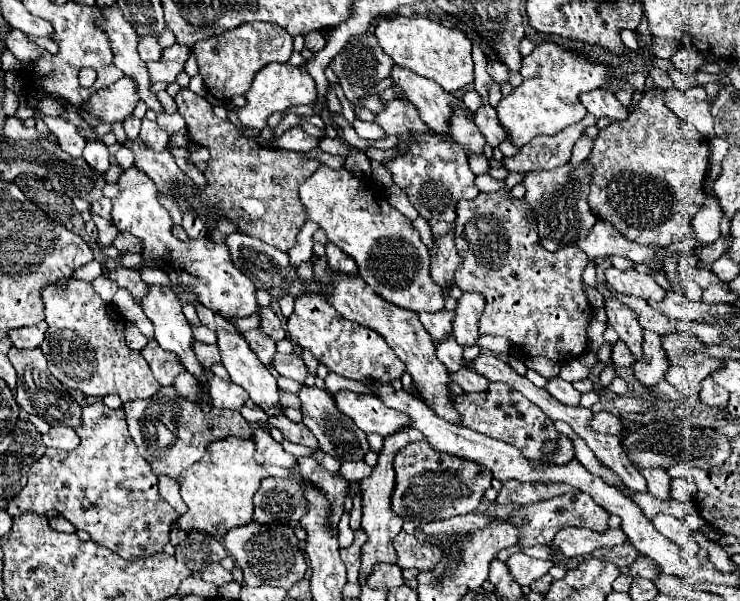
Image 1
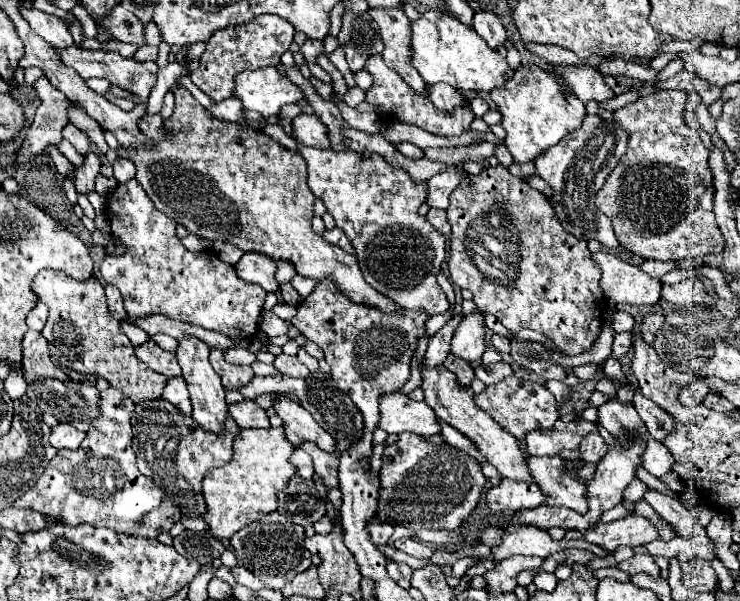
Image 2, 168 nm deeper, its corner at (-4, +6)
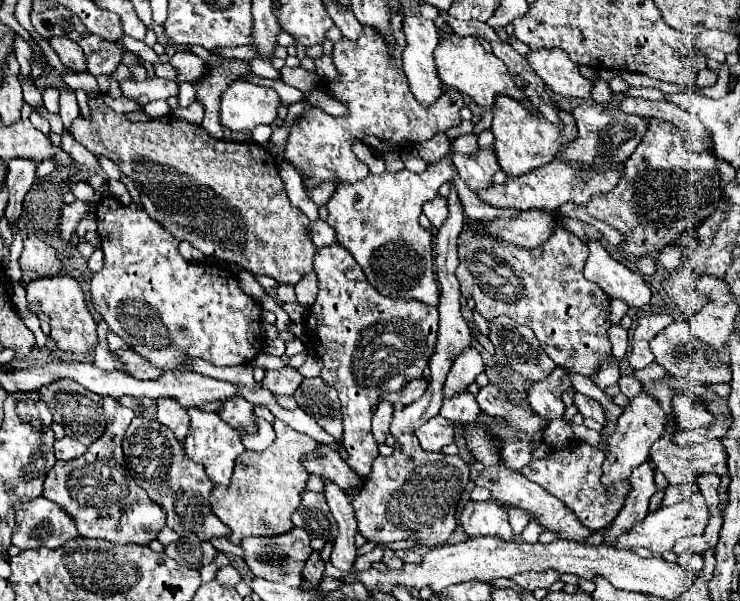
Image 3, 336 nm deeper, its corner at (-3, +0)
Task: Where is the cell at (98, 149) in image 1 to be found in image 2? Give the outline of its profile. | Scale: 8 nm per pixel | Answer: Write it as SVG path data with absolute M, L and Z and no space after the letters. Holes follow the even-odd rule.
M87 153L83 165L75 171L75 187L79 193L89 193L95 189L95 179L101 175L101 159L97 153Z

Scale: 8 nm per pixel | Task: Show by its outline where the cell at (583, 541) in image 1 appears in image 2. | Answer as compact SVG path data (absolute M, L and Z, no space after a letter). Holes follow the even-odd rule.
M629 515L625 519L617 519L611 523L599 523L597 527L583 531L581 537L589 543L601 545L603 549L617 549L619 545L645 545L653 539L659 539L655 525L641 517L641 515Z

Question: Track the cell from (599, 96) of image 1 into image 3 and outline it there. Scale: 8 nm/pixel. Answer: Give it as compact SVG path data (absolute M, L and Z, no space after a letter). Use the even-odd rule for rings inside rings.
M536 49L526 55L534 73L562 97L590 97L592 83L578 73L578 65L562 49Z

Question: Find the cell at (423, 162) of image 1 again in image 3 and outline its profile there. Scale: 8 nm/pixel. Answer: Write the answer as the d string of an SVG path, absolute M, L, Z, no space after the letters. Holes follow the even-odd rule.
M436 197L436 199L432 199L432 201L428 201L428 203L424 203L424 215L430 219L430 223L432 223L432 227L440 227L442 223L444 223L444 219L448 217L448 203L446 203L446 199L444 197Z

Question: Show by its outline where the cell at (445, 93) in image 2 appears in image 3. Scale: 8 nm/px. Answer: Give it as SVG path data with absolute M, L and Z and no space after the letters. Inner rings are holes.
M404 17L406 49L404 49L404 73L408 75L414 97L430 105L442 95L442 83L436 75L434 49L438 45L438 29L434 21L424 17Z

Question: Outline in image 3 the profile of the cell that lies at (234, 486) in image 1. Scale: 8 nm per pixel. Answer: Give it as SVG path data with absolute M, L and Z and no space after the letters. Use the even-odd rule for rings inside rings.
M280 419L272 423L276 439L264 451L244 451L236 457L234 475L228 487L216 487L212 491L210 503L214 515L230 527L230 541L240 545L244 537L272 537L288 533L292 525L292 513L300 507L302 493L306 491L308 471L302 465L302 459L318 449L318 443L294 431Z

